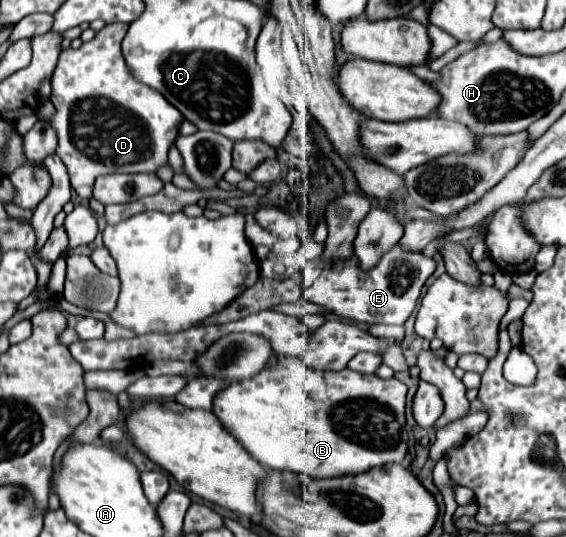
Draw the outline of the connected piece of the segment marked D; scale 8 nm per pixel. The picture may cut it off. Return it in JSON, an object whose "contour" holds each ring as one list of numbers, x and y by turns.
{"contour":[[113,23,113,25,105,25,89,43,83,43,79,49,65,49,61,51,59,55,59,63,57,63,57,69,53,73,53,79,51,79,51,103,55,107,55,113,53,117,49,119,49,125,55,129,57,133,57,155,61,157,61,161,65,163,67,171,69,171,69,177,71,177,71,187,75,189,75,193,83,199,89,199,91,193,93,193,93,183,99,175,107,175,107,173,155,173,157,167,161,167,163,163,167,163,167,151,169,147,173,145,175,137,177,137,177,127,179,123,183,121,181,119,181,113,169,105,169,101,163,99,163,95,159,91,153,91,151,87,145,87,143,83,137,83,131,75,129,75,129,69,125,67,125,59,123,59,123,53,121,53,121,41,127,33,127,23]]}

